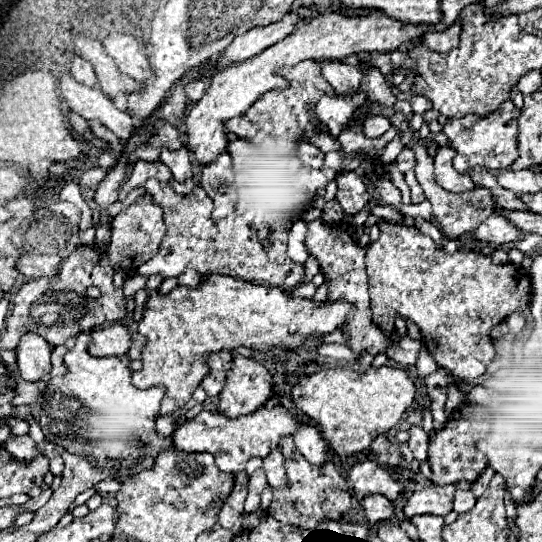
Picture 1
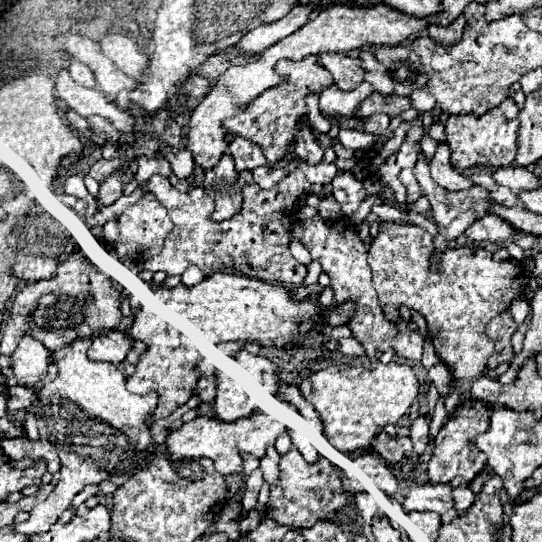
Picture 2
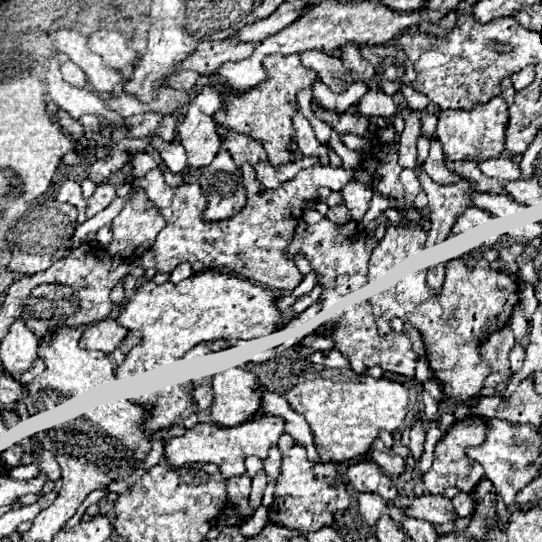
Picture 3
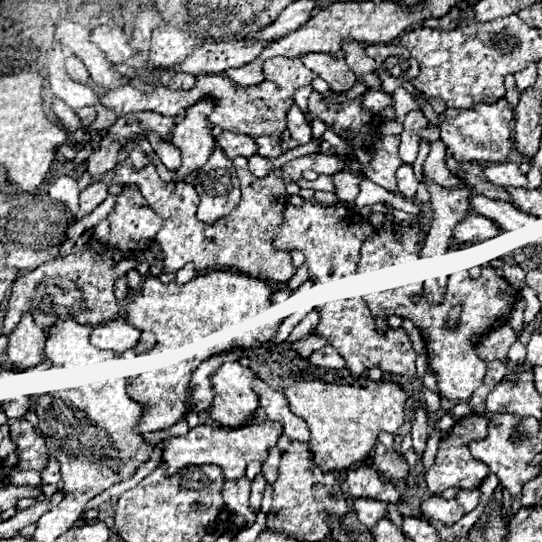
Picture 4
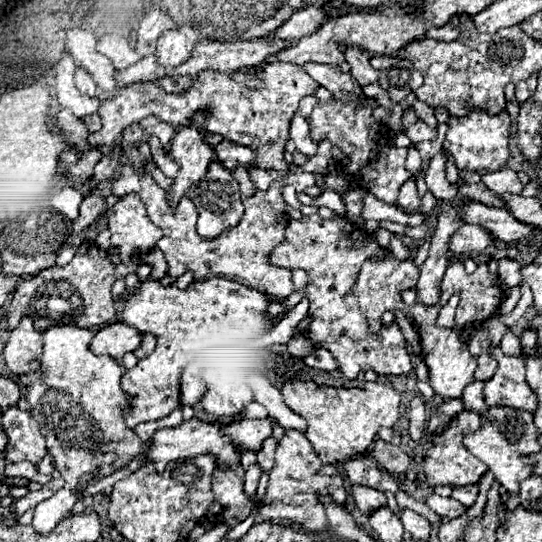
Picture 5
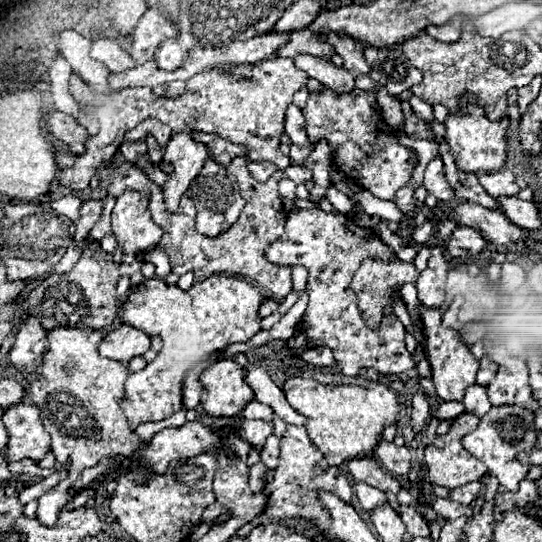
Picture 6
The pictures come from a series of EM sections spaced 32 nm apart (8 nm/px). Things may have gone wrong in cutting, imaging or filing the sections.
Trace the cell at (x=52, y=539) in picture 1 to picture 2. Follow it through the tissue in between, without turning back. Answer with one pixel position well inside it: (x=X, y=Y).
(x=67, y=537)

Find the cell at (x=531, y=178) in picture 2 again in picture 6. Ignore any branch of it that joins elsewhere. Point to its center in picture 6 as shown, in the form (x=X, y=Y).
(x=500, y=184)

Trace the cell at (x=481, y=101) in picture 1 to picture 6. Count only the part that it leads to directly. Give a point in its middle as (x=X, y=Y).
(x=488, y=68)

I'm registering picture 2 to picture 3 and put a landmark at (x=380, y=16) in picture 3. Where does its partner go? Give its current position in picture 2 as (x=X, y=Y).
(x=393, y=18)

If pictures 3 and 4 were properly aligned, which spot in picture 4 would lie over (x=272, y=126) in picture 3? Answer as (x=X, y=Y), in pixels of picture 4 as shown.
(x=268, y=122)

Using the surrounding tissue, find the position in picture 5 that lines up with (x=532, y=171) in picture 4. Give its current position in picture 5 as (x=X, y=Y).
(x=532, y=179)

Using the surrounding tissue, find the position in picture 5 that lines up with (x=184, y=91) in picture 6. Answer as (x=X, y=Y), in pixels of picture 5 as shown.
(x=186, y=87)

